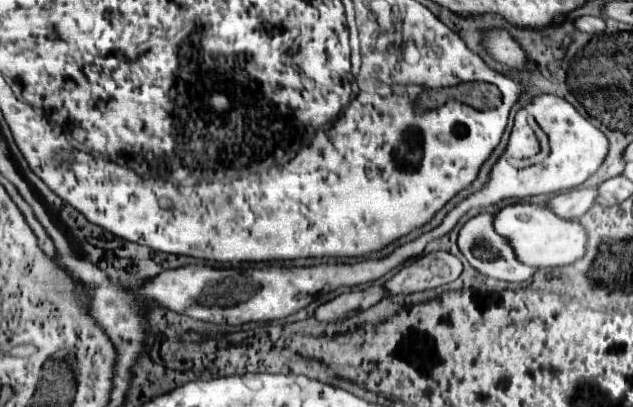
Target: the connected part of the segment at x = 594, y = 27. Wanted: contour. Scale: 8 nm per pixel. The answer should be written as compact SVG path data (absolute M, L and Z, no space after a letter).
M583 16L583 18L577 18L575 26L577 26L577 30L589 32L589 34L601 34L601 32L605 32L605 28L607 28L605 20L603 20L603 18L595 18L595 16Z

